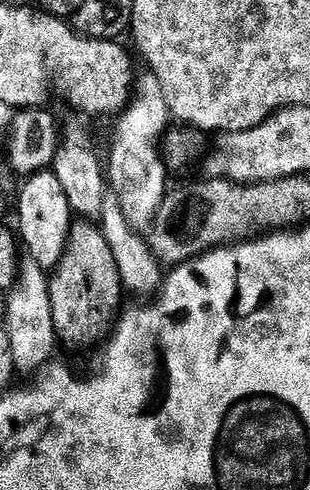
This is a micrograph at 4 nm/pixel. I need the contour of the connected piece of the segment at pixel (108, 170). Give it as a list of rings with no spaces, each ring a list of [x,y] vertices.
[[[143,72],[140,78],[138,75],[134,79],[129,104],[123,107],[114,122],[115,139],[111,142],[111,155],[105,158],[105,182],[110,197],[117,199],[121,212],[131,214],[131,218],[135,218],[135,214],[155,214],[169,189],[169,171],[159,143],[169,129],[169,115],[165,92],[161,92],[155,74]]]

